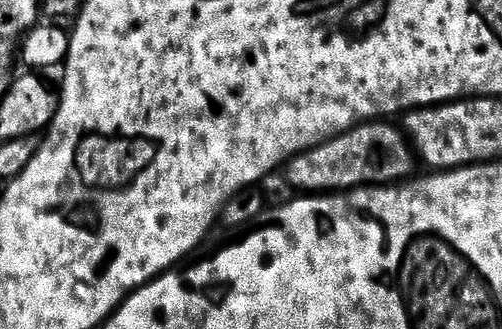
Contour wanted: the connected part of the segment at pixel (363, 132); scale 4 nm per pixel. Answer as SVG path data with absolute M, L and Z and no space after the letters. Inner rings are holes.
M370 122L360 124L341 136L331 138L303 154L293 157L287 165L289 180L298 188L301 194L332 194L335 192L348 192L350 188L363 188L366 186L384 186L405 182L410 179L409 152L411 156L411 141L400 127L393 122Z

